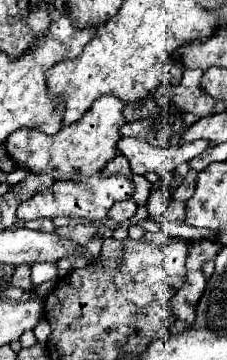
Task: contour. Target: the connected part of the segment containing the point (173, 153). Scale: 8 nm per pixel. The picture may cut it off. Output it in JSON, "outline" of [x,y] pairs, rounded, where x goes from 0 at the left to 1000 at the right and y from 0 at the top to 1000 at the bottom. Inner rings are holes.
{"outline":[[[537,381],[520,397],[520,419],[564,436],[581,481],[634,486],[652,475],[678,475],[696,486],[740,486],[775,469],[767,458],[837,447],[846,436],[881,431],[916,403],[925,403],[925,392],[872,386],[872,392],[846,392],[819,403],[714,414],[714,408],[643,397],[634,386]]]}

